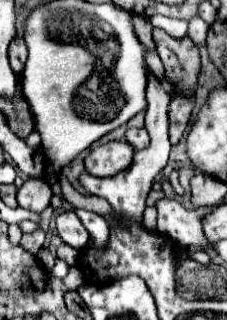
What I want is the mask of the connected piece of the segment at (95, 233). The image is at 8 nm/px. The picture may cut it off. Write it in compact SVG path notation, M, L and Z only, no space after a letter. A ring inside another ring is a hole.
M75 209L75 213L81 219L81 223L85 225L85 229L89 231L91 241L95 241L95 247L105 247L105 243L109 241L109 231L111 231L105 217L99 217L97 213L91 213L85 209Z

